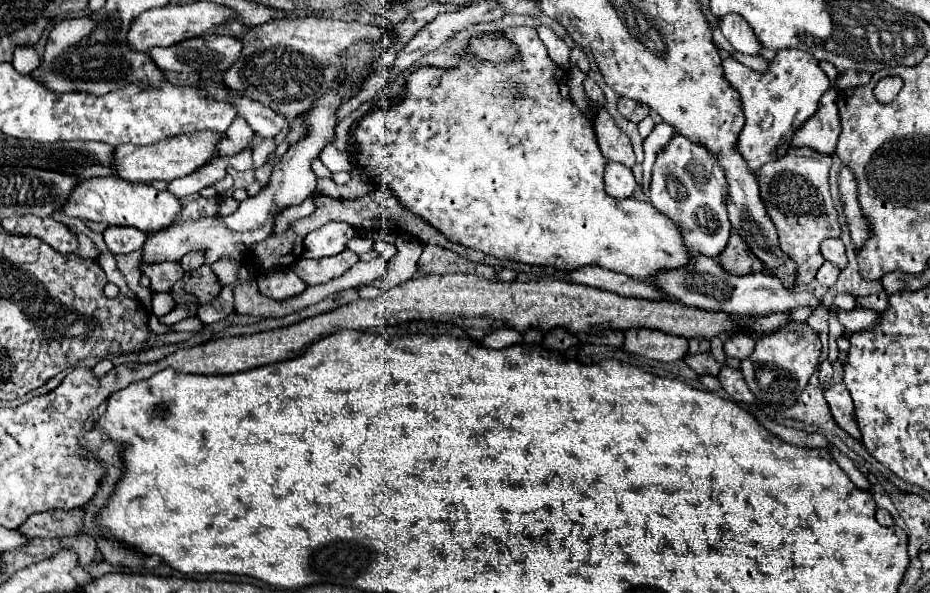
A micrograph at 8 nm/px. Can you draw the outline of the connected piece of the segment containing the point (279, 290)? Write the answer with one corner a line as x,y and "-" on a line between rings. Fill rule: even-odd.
270,269
264,271
258,277
258,289
262,295
276,299
276,301
286,301
290,297
300,295
308,285
292,271
292,269

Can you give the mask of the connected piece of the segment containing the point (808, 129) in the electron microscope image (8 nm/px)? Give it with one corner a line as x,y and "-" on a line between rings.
828,89
820,99
820,109
810,117
792,137
794,147
810,147
822,155
832,155
836,151
840,135
840,117
836,107
836,91

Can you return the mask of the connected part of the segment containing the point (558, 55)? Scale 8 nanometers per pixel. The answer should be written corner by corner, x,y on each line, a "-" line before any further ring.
538,27
538,35
544,41
550,59
554,63
562,65
562,69
568,71
570,69
570,59
568,59
570,57
570,47
556,33
552,33
552,29
548,29
548,27

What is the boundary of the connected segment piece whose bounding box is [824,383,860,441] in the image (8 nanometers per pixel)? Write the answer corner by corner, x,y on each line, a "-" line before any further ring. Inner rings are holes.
844,383
828,385
824,389
824,397
826,397
826,403
830,405
832,417
838,423
838,427
860,441
860,431
858,431
856,417
854,417
854,405
852,405
852,399
848,395
846,385

